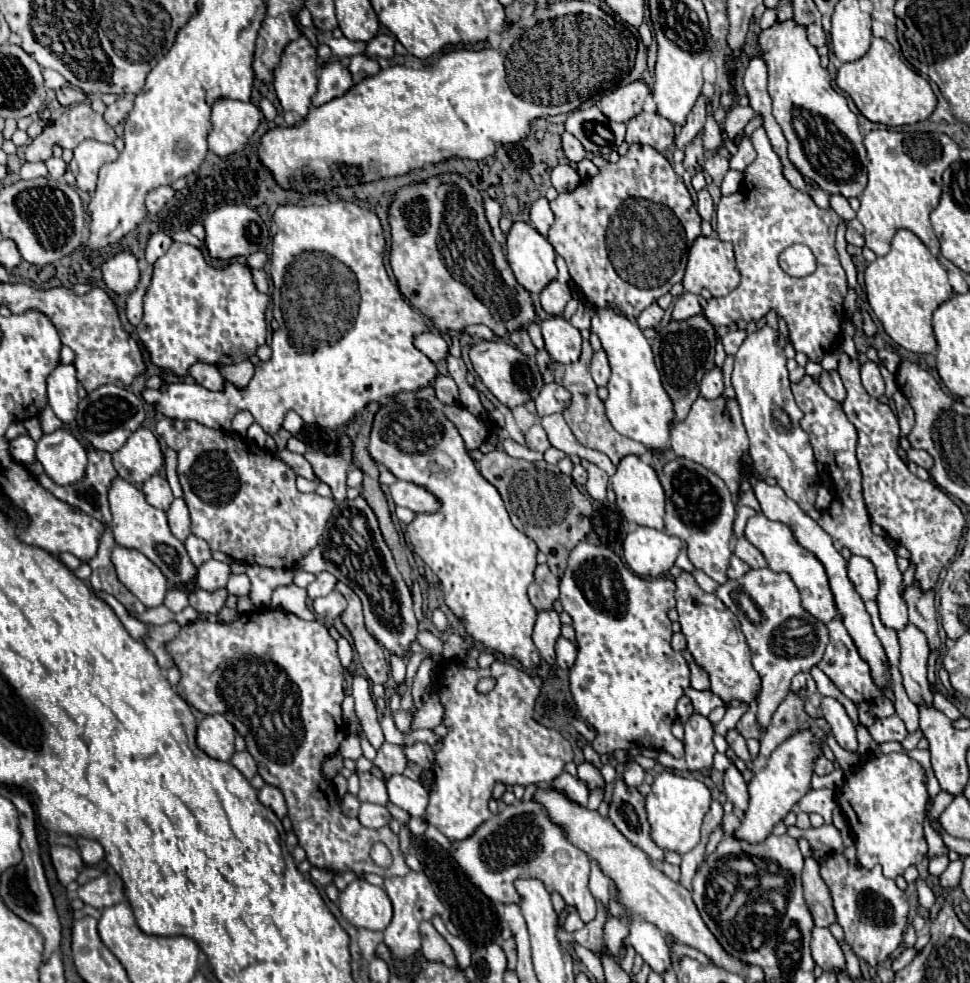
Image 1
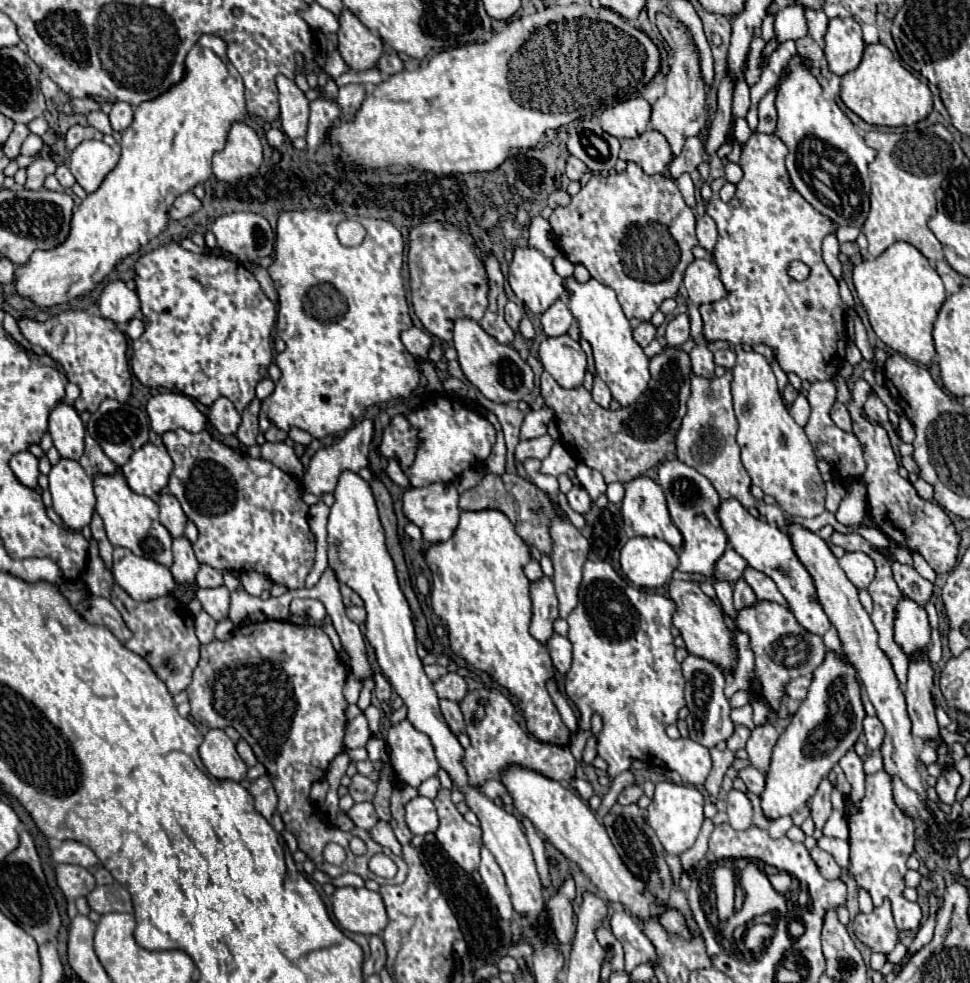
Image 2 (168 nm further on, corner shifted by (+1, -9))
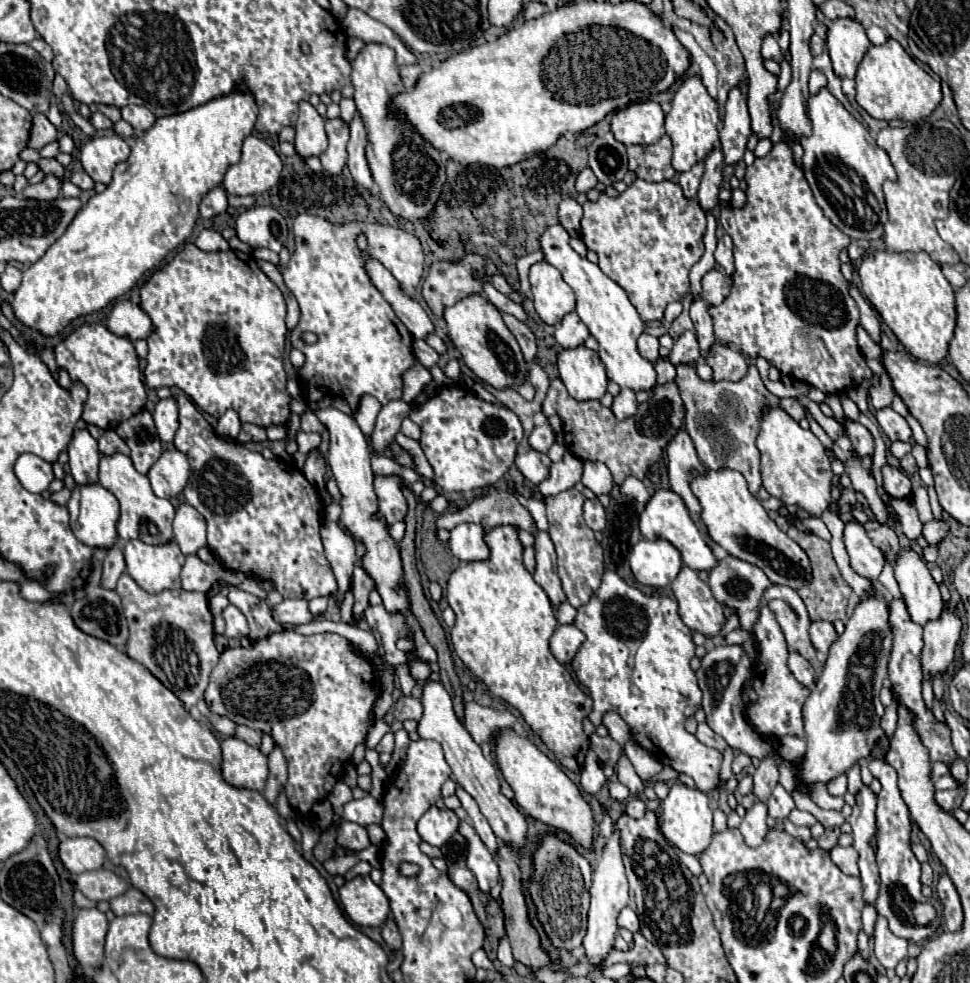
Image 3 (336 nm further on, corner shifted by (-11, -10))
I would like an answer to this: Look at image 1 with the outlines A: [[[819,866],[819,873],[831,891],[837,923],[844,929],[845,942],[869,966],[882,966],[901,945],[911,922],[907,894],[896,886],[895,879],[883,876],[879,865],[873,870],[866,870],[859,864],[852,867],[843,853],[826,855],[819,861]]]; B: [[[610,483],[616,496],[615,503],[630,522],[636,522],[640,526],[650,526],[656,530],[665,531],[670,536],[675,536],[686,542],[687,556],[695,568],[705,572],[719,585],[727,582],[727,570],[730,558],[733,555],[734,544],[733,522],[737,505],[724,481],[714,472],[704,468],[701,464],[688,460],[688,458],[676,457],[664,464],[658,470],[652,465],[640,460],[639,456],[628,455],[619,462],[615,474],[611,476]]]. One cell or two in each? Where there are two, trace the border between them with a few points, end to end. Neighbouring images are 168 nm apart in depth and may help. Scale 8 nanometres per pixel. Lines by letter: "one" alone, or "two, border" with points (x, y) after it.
A: one
B: two, border (659, 472), (658, 478), (664, 492), (663, 522), (665, 530)

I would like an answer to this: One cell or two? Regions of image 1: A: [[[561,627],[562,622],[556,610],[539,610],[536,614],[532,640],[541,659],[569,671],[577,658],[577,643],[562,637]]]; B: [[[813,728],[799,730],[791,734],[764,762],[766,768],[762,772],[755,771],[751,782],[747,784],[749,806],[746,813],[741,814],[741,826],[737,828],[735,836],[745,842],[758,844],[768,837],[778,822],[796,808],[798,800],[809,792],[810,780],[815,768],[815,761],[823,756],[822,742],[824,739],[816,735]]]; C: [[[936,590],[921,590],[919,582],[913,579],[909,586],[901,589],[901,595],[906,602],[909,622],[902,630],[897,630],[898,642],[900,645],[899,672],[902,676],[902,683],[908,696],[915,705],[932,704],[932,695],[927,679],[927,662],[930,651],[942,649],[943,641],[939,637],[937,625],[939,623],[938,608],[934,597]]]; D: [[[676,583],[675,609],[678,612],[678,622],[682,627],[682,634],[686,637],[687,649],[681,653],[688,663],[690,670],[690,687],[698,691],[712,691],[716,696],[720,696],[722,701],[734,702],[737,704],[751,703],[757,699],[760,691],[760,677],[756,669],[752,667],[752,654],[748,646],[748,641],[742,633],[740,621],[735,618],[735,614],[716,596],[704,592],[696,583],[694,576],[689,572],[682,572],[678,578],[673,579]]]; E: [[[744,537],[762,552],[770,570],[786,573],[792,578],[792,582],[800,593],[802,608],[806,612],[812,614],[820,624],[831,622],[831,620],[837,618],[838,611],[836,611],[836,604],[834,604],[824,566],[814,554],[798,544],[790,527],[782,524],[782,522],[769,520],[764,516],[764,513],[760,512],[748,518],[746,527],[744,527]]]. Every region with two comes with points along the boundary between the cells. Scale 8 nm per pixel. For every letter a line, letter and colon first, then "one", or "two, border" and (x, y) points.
A: two, border (560, 634), (555, 640), (554, 645), (556, 665)
B: one
C: two, border (909, 621), (926, 636), (931, 649)
D: two, border (687, 648), (692, 658), (708, 675), (711, 690)
E: one

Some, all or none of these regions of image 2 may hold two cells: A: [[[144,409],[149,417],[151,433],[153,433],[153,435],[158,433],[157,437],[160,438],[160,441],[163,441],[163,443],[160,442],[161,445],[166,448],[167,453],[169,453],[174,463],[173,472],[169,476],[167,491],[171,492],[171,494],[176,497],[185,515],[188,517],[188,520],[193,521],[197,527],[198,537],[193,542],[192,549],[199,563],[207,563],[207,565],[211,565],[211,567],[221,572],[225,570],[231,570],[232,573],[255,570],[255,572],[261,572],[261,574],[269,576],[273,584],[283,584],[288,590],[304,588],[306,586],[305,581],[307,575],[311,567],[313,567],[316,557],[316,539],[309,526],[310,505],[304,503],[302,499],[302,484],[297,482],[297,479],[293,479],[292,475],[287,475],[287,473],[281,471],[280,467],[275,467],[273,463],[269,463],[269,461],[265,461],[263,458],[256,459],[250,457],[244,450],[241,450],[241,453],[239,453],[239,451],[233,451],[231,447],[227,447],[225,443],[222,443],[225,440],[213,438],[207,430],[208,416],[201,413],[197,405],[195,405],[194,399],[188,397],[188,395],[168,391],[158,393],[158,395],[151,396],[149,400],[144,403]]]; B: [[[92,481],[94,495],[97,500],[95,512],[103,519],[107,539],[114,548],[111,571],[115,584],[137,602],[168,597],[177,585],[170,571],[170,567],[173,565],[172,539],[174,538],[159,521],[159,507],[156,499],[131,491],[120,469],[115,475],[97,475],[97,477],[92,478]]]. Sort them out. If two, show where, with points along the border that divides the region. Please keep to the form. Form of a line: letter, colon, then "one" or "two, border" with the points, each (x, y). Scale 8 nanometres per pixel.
A: two, border (206, 430), (190, 432), (184, 428), (177, 427), (167, 430), (159, 437)
B: two, border (114, 548), (116, 546), (123, 546), (135, 554), (152, 559), (169, 568)

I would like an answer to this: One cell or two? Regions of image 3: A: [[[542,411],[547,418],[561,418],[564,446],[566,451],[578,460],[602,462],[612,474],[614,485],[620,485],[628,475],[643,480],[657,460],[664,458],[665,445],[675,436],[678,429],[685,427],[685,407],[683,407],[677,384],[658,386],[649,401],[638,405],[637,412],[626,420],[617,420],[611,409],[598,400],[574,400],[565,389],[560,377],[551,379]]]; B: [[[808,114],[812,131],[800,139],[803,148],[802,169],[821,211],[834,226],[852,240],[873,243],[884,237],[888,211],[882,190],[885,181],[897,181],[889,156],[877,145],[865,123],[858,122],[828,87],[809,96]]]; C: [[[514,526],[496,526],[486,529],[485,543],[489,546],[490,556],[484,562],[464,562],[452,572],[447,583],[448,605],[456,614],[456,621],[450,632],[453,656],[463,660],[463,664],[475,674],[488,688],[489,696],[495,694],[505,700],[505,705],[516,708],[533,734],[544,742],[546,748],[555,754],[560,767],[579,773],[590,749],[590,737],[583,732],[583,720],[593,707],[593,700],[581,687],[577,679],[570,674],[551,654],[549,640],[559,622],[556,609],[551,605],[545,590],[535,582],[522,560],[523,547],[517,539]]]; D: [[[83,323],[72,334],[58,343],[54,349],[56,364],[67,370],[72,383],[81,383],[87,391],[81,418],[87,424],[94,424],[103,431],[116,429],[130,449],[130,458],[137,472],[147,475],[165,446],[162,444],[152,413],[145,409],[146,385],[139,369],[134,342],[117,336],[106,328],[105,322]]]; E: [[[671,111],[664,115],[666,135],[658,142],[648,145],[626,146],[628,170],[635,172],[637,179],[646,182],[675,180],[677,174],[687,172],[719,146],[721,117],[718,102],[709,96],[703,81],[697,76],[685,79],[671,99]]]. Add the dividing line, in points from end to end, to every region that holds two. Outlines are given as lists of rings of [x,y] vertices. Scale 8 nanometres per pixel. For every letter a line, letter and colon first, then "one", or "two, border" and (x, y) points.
A: one
B: one
C: one
D: two, border (144, 409), (125, 419), (116, 429)
E: two, border (666, 135), (671, 140), (672, 145), (670, 165), (677, 173)

